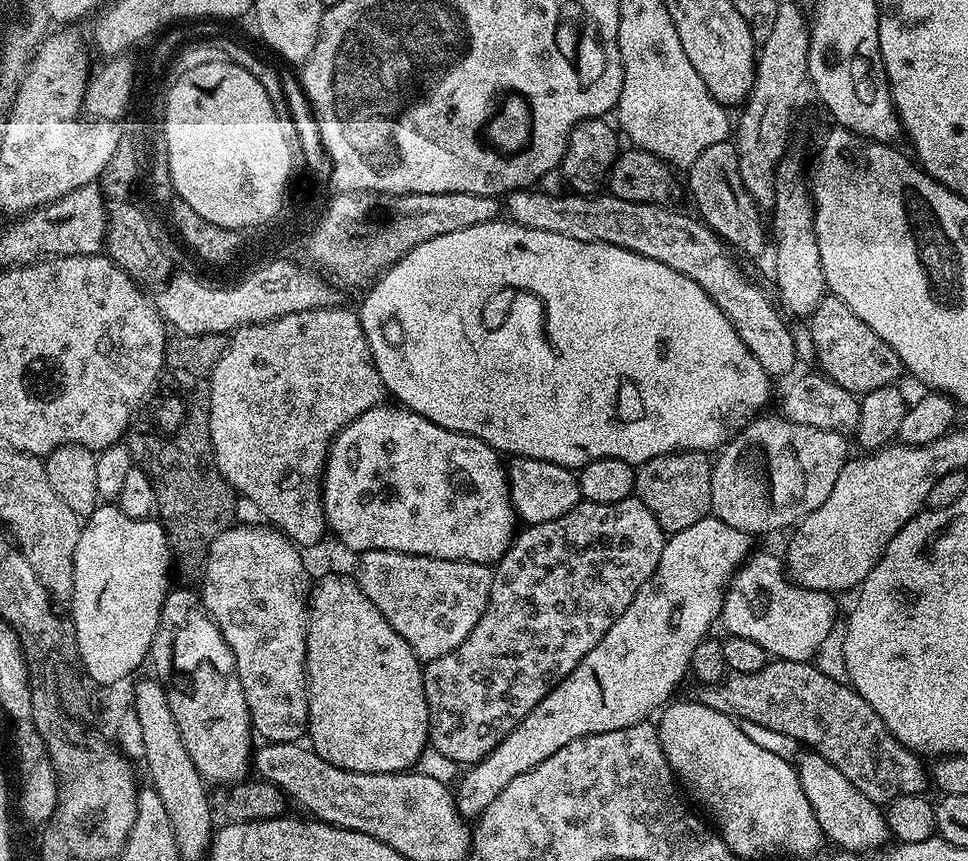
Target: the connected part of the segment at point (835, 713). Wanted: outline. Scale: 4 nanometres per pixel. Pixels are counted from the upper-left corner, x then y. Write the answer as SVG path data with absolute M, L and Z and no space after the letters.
M772 658L766 666L762 666L762 670L754 670L754 674L732 672L714 684L700 684L698 690L699 703L710 706L710 710L718 710L722 714L735 717L737 721L749 719L759 726L769 727L770 730L791 737L797 745L826 758L826 762L830 762L830 766L838 769L845 778L850 778L850 782L854 782L854 786L862 790L862 794L866 794L870 802L887 806L894 798L922 796L929 791L930 772L926 764L923 764L925 761L889 734L874 706L870 706L866 698L856 693L855 688L828 678L815 663Z

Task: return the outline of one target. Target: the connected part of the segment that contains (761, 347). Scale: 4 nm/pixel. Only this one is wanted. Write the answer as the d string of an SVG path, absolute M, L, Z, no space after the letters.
M517 190L507 193L506 216L511 223L521 224L527 228L566 234L566 238L578 238L582 242L597 240L614 246L623 246L634 254L642 254L646 258L654 258L654 262L662 262L670 266L670 270L678 270L678 274L686 274L694 278L694 282L698 282L698 286L702 286L702 290L710 294L710 298L720 307L722 314L730 318L734 330L738 330L738 338L742 338L746 350L750 350L750 354L758 358L758 362L767 370L769 377L784 376L792 367L797 367L794 338L791 337L789 325L778 311L777 305L773 301L772 305L767 296L740 273L739 266L732 261L730 256L732 254L726 249L724 242L695 215L687 216L684 212L675 212L672 206L662 204L626 202L611 194L547 196L539 190Z

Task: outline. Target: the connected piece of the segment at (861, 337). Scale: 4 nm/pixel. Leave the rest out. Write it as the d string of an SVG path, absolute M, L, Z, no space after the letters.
M828 294L818 302L818 306L812 311L809 328L810 333L813 334L816 351L815 363L819 371L838 386L857 394L863 394L895 385L900 372L902 376L902 365L898 354L894 354L890 345L882 342L882 338L878 338L878 334L874 334L874 330L870 330L870 326L866 326L866 322L862 322L862 318L858 318L858 314L854 314L850 306L846 306L846 302L842 302L837 296Z

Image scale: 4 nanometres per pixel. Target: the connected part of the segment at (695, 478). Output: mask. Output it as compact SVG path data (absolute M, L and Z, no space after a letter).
M667 452L658 458L650 458L636 468L634 495L637 500L643 502L646 510L650 510L650 514L654 514L665 533L686 530L686 526L694 526L694 522L712 512L712 466L713 461L706 452Z

